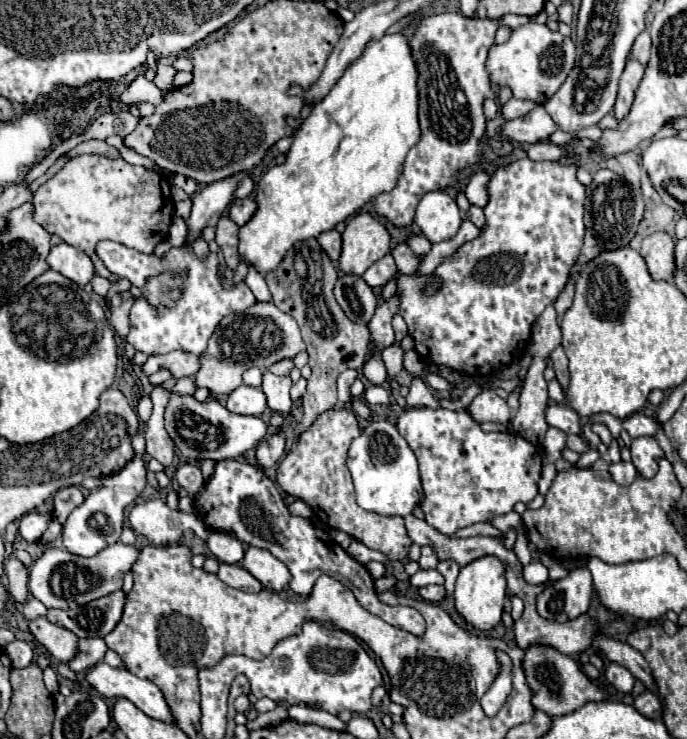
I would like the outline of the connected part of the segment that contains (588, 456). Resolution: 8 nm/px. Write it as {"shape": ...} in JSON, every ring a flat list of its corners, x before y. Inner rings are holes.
{"shape":[[600,444,601,448,595,450,591,449,589,452,581,455,576,467,579,469,590,468,595,461,602,457,603,453,607,450,607,446]]}

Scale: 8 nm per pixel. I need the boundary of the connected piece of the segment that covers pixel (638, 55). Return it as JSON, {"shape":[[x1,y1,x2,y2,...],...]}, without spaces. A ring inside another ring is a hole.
{"shape":[[645,28,645,30,637,36,631,54,633,54,633,58,639,60,641,64,647,64,647,60,649,60,649,50,651,50,651,38,649,38,649,28]]}

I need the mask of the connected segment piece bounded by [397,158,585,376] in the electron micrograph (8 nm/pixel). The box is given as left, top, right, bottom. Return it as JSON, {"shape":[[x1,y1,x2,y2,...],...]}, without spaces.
{"shape":[[523,158,493,172,489,182,489,204,485,206,487,226,481,230,479,238,467,242,433,272,443,280,441,288,433,296,423,296,421,286,427,284,431,276,413,274,399,278,399,314,409,324,409,334,415,338,415,350,423,362,443,364,469,376,487,376,497,368,497,354,503,354,503,362,515,358,525,346,525,340,529,340,533,322,545,306,555,302,563,292,569,270,581,252,585,236,583,200,585,186,577,182,575,166]]}

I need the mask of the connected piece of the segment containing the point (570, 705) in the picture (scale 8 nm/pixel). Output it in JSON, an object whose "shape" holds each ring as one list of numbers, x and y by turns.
{"shape":[[531,646,525,652,525,660,523,660,523,668,527,674,527,682,533,690,533,706,537,710,547,712,549,716,563,716,567,712,573,712,577,708,581,708,585,702,593,700,605,700,607,694,603,690,599,690,579,668,577,660,573,660,571,656,561,654,555,648,547,648,547,646]]}

